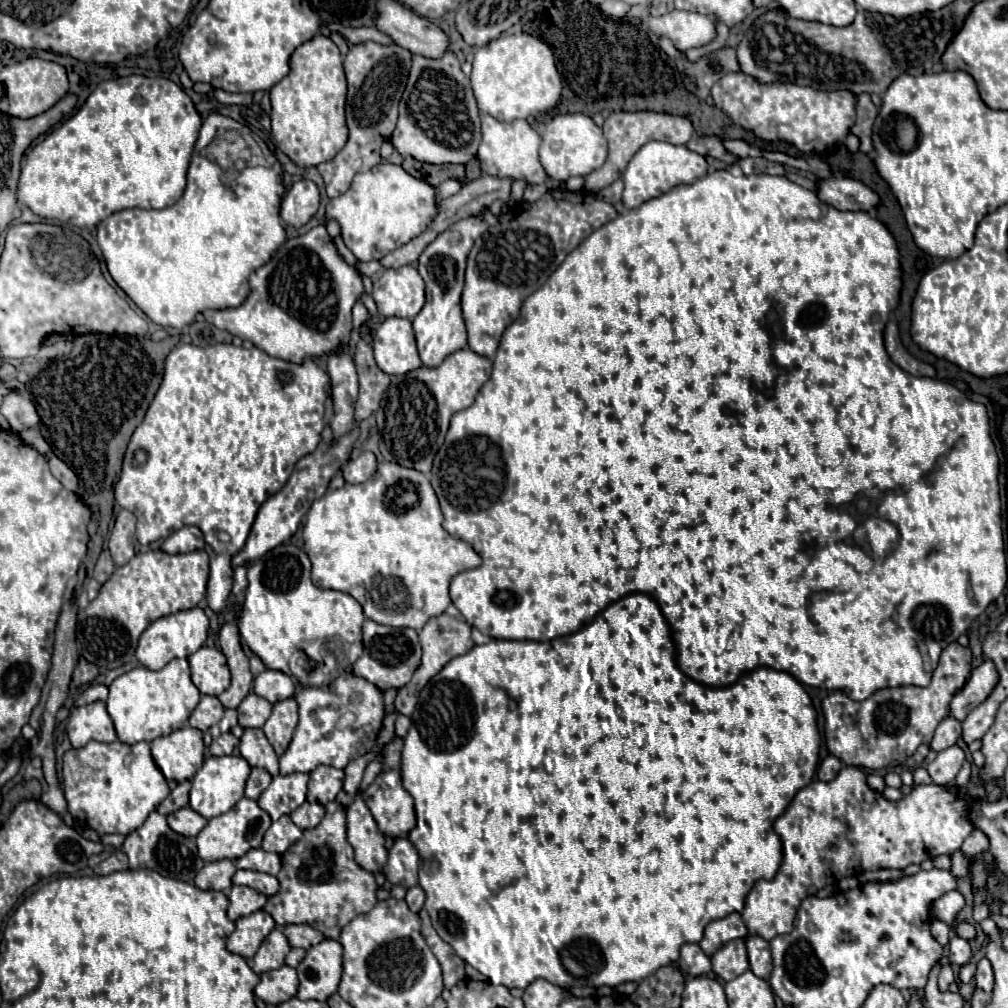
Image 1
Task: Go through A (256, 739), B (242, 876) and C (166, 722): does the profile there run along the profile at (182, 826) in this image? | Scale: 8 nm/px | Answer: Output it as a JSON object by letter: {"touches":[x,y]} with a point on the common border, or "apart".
{"A":"apart","B":"apart","C":"apart"}

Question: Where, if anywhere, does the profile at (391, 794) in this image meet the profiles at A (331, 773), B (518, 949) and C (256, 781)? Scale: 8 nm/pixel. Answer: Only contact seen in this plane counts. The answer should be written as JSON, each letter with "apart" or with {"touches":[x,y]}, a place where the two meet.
{"A":"apart","B":{"touches":[411,797]},"C":"apart"}

